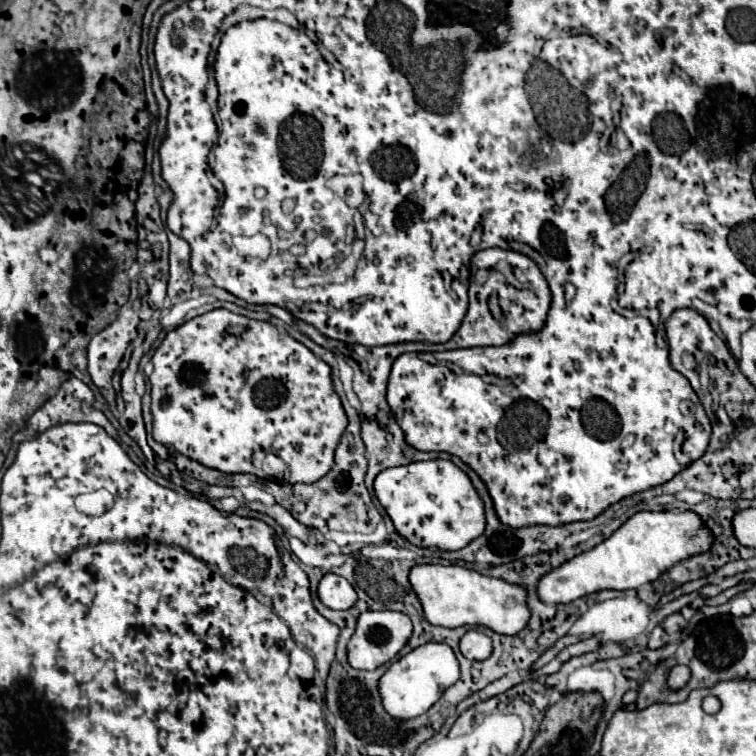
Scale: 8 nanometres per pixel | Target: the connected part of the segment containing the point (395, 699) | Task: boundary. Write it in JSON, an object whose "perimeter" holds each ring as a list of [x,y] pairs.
{"perimeter":[[[429,642],[401,656],[379,680],[379,696],[385,712],[395,720],[411,720],[425,714],[443,692],[459,680],[459,662],[455,652],[443,642]]]}

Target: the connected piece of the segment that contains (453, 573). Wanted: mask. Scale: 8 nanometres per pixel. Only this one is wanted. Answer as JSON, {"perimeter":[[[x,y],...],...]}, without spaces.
{"perimeter":[[[417,564],[409,572],[409,582],[423,606],[423,616],[433,626],[487,626],[499,634],[517,634],[529,620],[525,590],[505,580],[483,576],[475,570],[451,564]]]}

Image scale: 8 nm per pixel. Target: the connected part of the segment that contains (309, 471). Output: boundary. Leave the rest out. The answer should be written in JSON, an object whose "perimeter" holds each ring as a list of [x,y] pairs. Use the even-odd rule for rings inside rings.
{"perimeter":[[[217,308],[211,310],[207,314],[195,316],[189,322],[185,322],[183,326],[171,330],[165,340],[161,342],[161,346],[155,350],[153,358],[153,374],[149,376],[151,382],[151,414],[153,414],[153,438],[161,444],[165,444],[167,448],[173,448],[175,452],[189,456],[209,468],[217,468],[221,472],[227,474],[235,474],[235,472],[249,472],[255,474],[259,478],[269,478],[269,480],[277,480],[277,482],[317,482],[319,478],[323,478],[331,466],[333,466],[333,452],[339,444],[339,438],[347,426],[347,416],[345,410],[341,406],[341,400],[337,396],[337,392],[333,390],[333,382],[331,382],[331,368],[329,364],[325,364],[321,358],[317,358],[307,346],[303,346],[301,342],[293,340],[289,334],[281,334],[273,324],[269,322],[259,322],[259,320],[249,320],[245,316],[233,314],[225,308]]]}

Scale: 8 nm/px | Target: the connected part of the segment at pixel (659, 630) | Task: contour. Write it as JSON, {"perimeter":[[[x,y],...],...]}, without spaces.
{"perimeter":[[[655,626],[649,636],[649,648],[661,648],[669,642],[669,634],[663,630],[663,626]]]}

